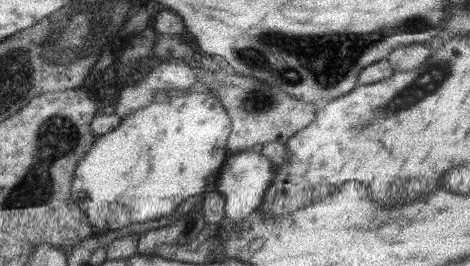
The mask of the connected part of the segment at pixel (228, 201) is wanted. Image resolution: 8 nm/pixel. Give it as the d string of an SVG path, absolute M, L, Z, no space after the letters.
M250 149L237 152L224 159L213 185L215 187L213 191L219 192L223 196L224 217L228 221L232 221L232 223L243 221L256 210L256 207L261 203L265 189L269 187L274 172L273 167L266 157Z

